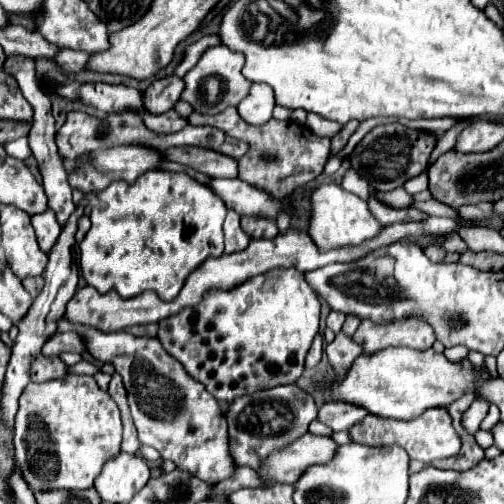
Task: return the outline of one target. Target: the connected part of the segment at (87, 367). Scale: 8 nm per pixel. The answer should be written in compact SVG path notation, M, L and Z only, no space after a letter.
M81 360L81 362L77 362L75 366L69 366L67 372L69 372L69 374L89 374L89 376L93 376L93 374L97 372L97 368L95 368L91 362Z

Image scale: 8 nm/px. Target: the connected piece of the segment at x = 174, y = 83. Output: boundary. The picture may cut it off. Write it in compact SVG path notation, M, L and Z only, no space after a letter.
M167 76L161 80L155 80L145 92L143 92L143 108L151 114L163 114L175 106L175 102L181 96L183 80L177 76Z

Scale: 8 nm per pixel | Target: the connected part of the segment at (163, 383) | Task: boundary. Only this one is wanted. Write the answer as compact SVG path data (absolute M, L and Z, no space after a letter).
M61 316L57 320L57 332L69 330L75 330L81 336L93 358L113 364L115 372L123 378L141 444L153 446L163 460L173 460L179 470L191 472L211 484L233 474L235 460L229 456L227 424L219 402L201 382L185 372L181 362L165 352L157 338L137 338L127 332L103 332L93 326L73 324L67 316Z

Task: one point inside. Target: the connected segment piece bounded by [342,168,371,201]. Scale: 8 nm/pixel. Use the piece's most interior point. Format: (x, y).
(352, 181)

